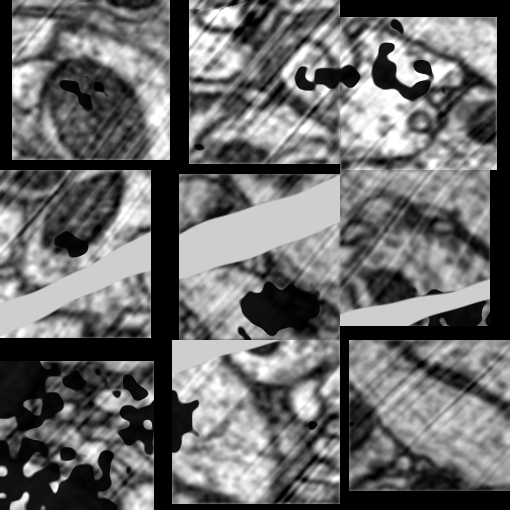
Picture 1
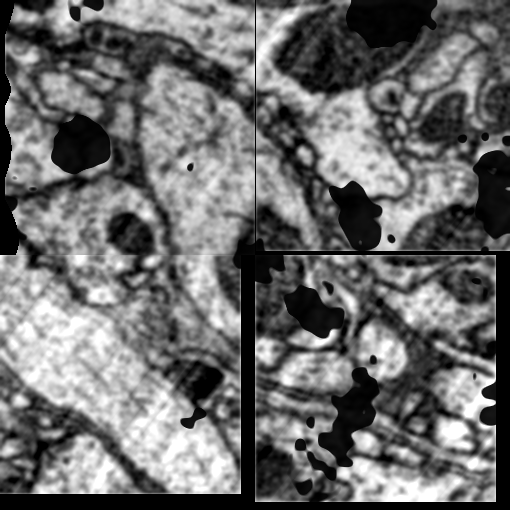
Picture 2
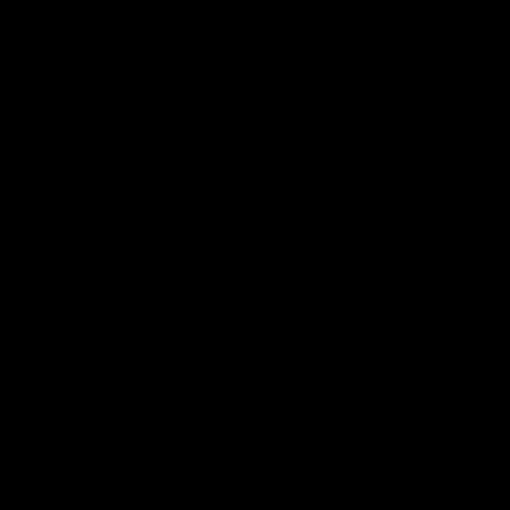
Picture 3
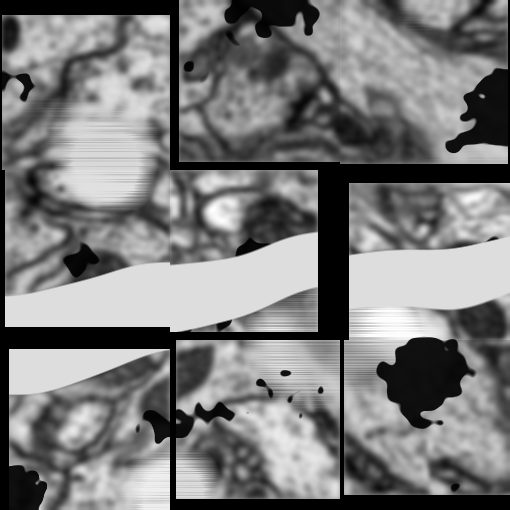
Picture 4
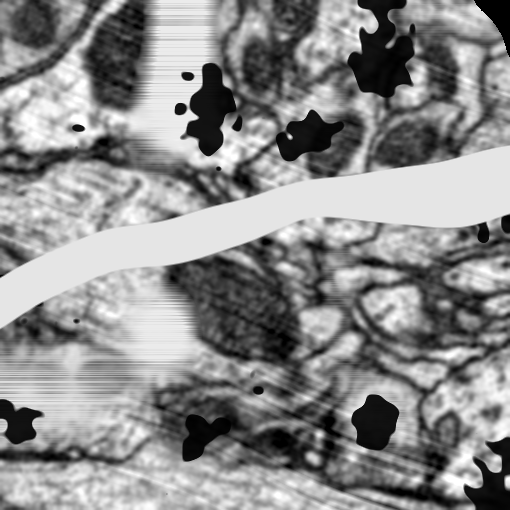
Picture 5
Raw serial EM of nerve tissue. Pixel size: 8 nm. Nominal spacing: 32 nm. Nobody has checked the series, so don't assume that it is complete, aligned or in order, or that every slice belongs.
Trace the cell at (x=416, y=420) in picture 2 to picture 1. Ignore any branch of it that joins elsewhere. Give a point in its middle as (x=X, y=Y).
(x=256, y=10)

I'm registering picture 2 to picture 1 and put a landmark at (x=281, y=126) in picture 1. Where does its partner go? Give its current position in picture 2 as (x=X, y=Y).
(x=419, y=305)

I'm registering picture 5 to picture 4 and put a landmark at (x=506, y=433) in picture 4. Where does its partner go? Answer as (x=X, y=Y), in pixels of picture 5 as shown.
(x=0, y=227)

